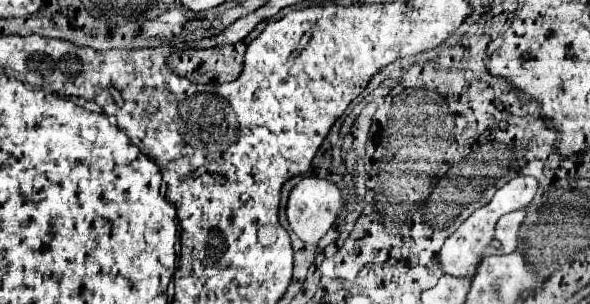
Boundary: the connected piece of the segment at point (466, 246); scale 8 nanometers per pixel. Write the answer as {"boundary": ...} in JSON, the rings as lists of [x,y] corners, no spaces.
{"boundary":[[[470,219],[446,239],[440,251],[444,273],[450,273],[454,277],[470,275],[470,269],[476,269],[474,261],[478,261],[478,253],[482,253],[480,245],[484,245],[484,241],[474,241],[474,227],[468,223]]]}

